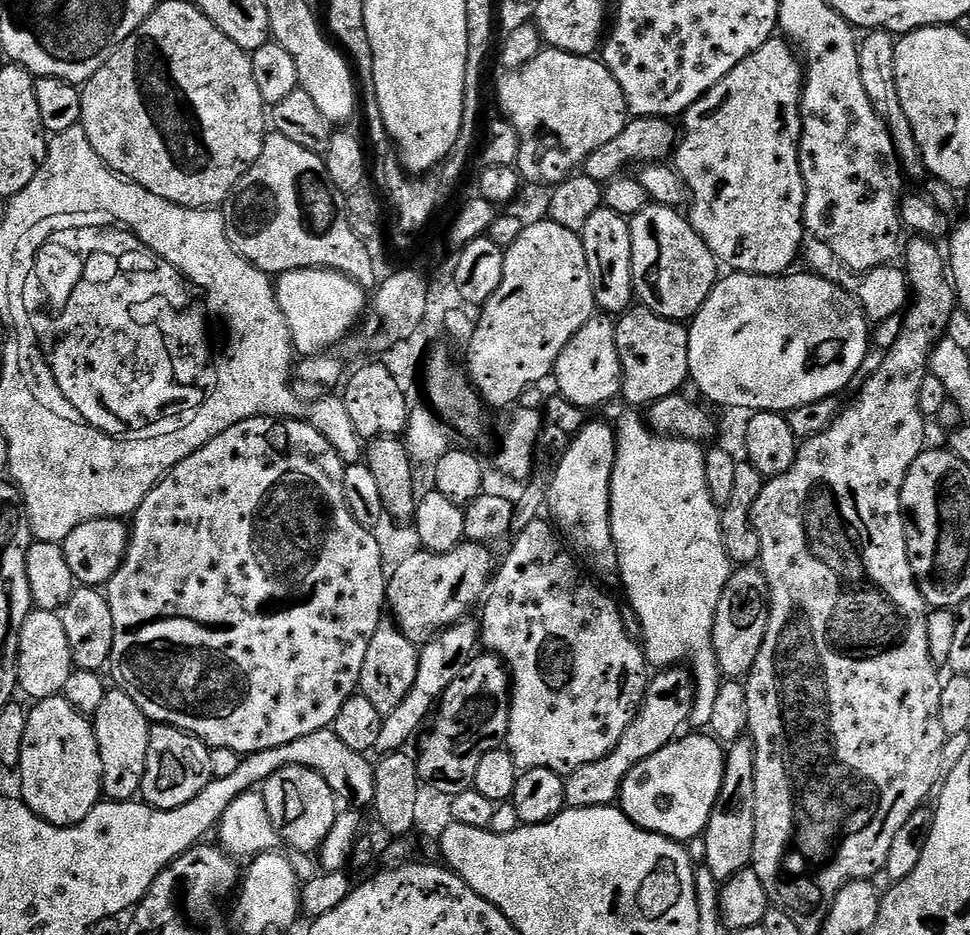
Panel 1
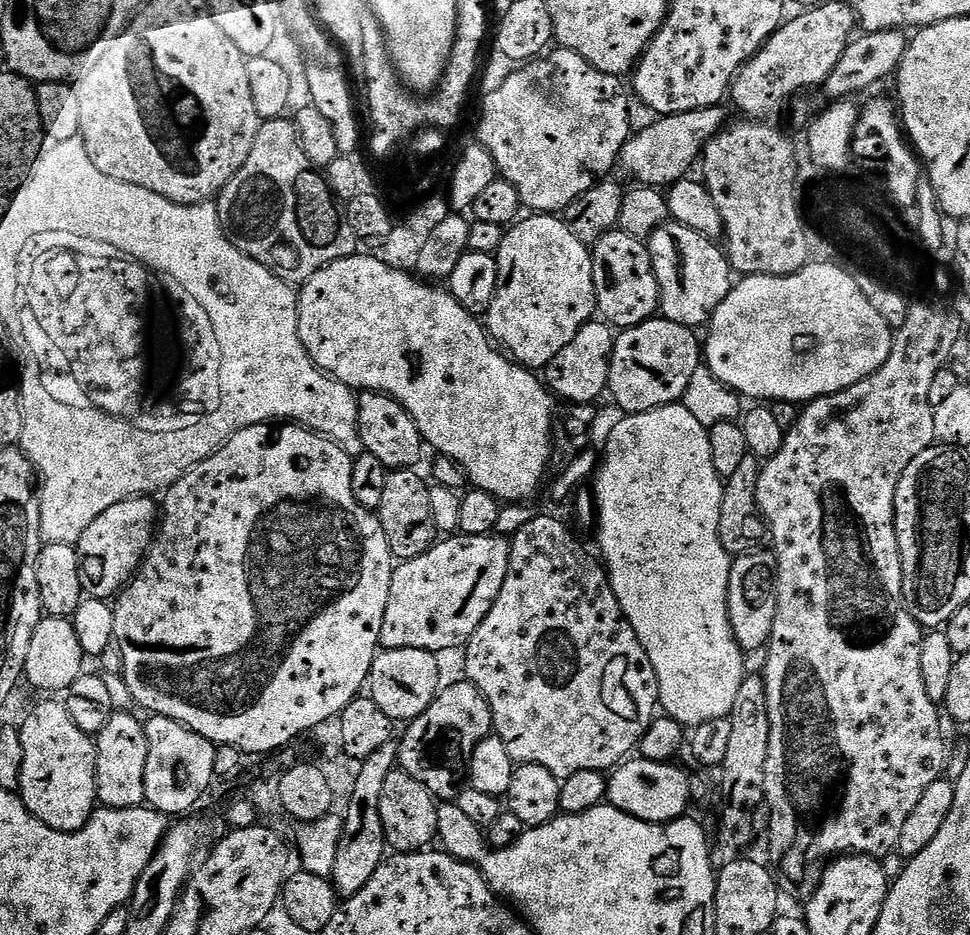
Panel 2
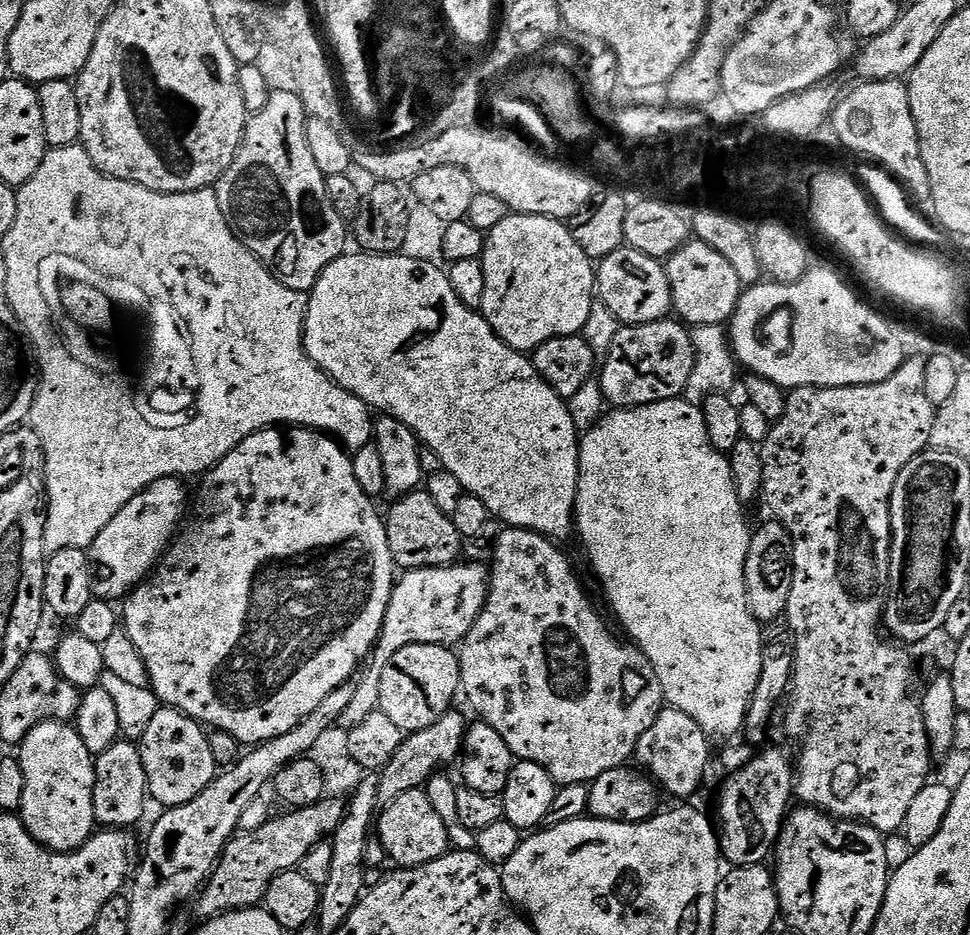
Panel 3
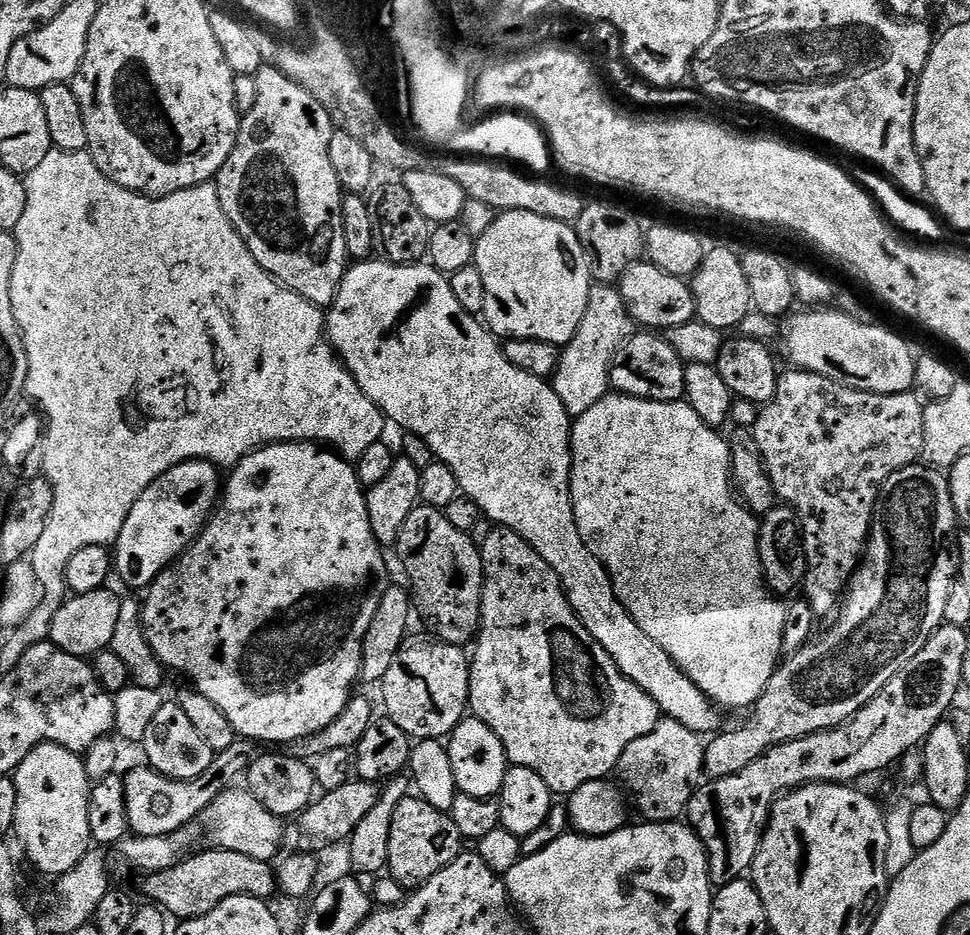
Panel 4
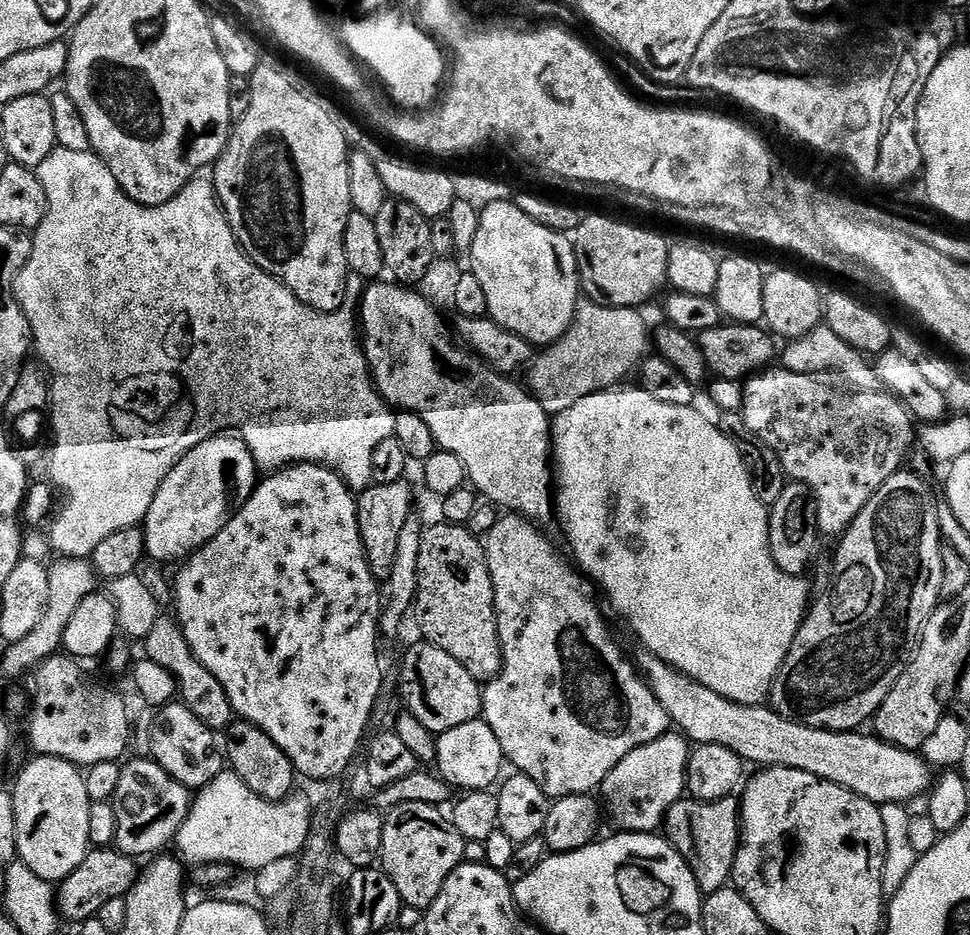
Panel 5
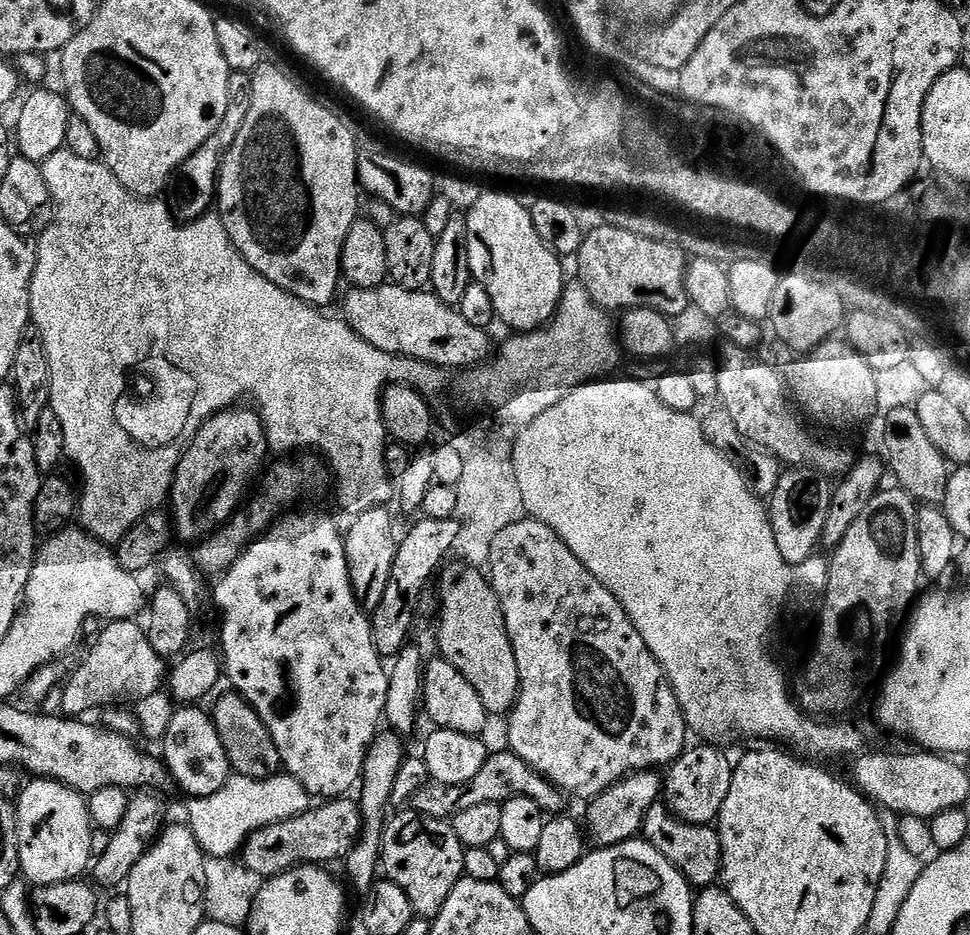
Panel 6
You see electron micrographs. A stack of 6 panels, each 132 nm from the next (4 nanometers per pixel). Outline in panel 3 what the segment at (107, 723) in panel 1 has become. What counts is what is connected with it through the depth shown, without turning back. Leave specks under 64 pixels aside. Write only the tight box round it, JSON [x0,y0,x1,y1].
[94,738,149,830]

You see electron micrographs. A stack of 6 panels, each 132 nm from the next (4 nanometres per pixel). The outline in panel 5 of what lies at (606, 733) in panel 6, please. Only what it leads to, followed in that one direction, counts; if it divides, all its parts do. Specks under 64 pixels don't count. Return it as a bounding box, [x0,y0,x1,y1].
[482,514,670,798]

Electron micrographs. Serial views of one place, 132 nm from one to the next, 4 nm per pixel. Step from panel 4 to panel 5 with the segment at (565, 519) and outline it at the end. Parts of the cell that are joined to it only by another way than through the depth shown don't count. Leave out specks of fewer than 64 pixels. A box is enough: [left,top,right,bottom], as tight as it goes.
[358,282,934,806]

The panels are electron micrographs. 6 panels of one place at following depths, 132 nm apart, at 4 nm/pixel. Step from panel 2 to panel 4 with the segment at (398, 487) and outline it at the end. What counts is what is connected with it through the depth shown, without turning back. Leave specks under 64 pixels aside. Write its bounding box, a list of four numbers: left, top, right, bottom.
[394,506,484,645]

